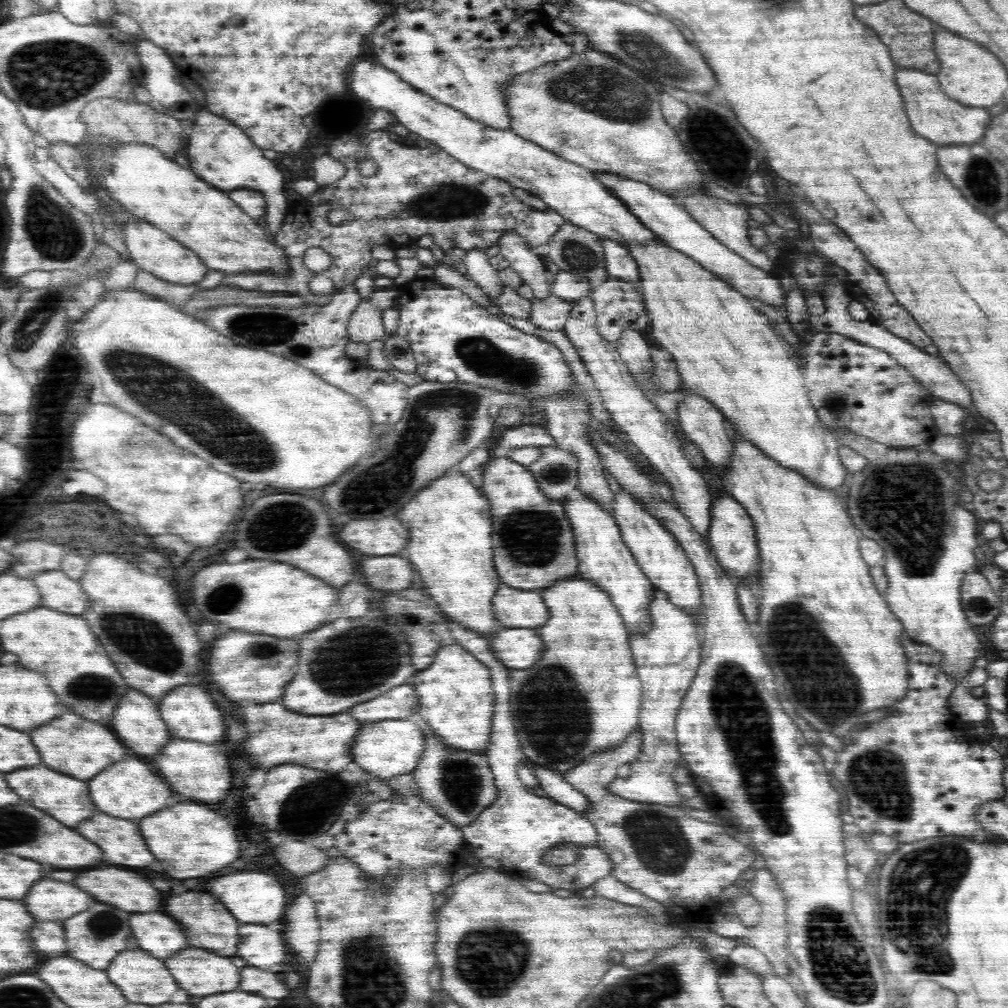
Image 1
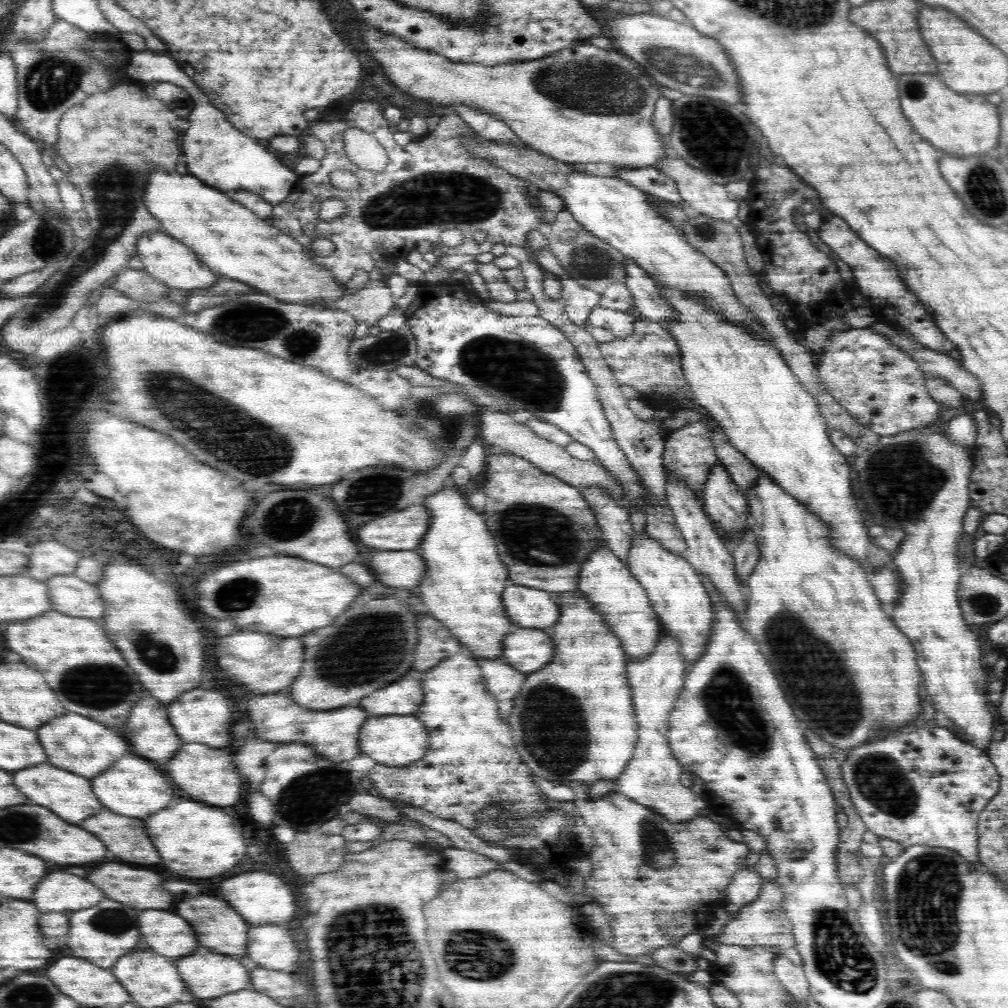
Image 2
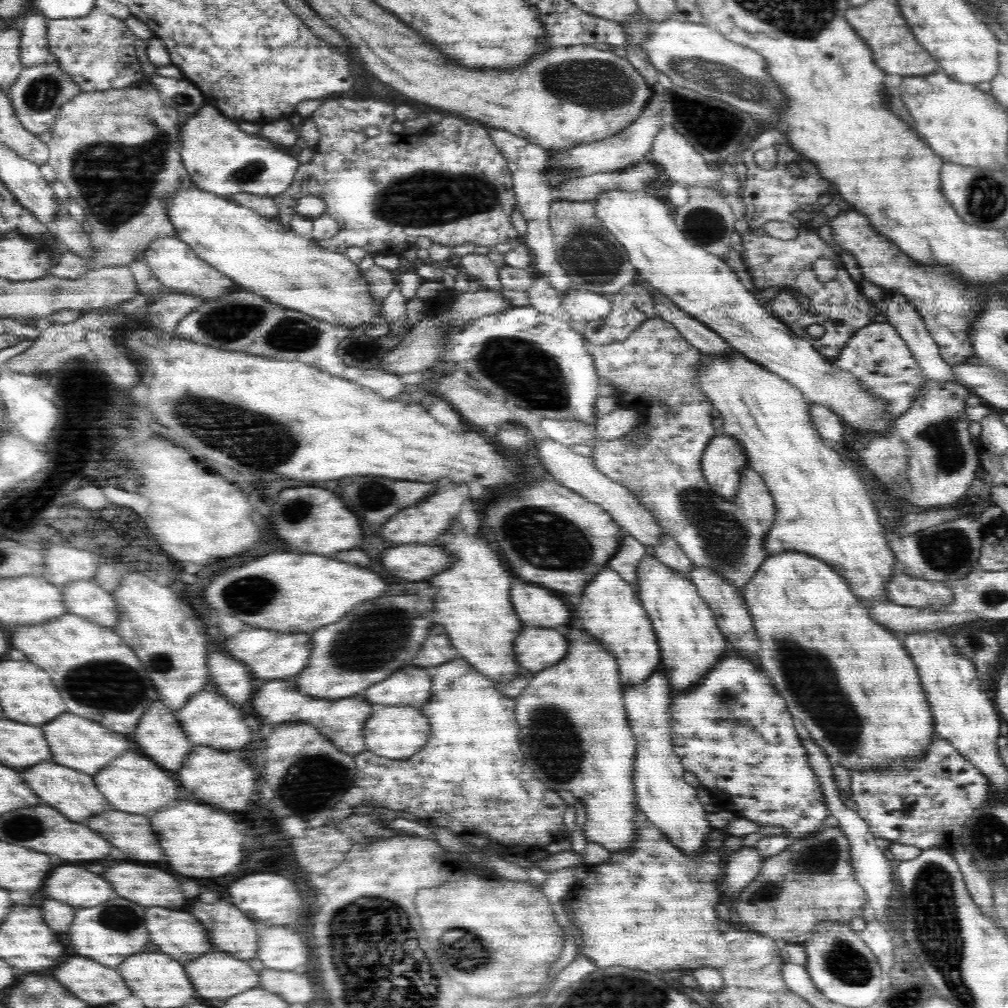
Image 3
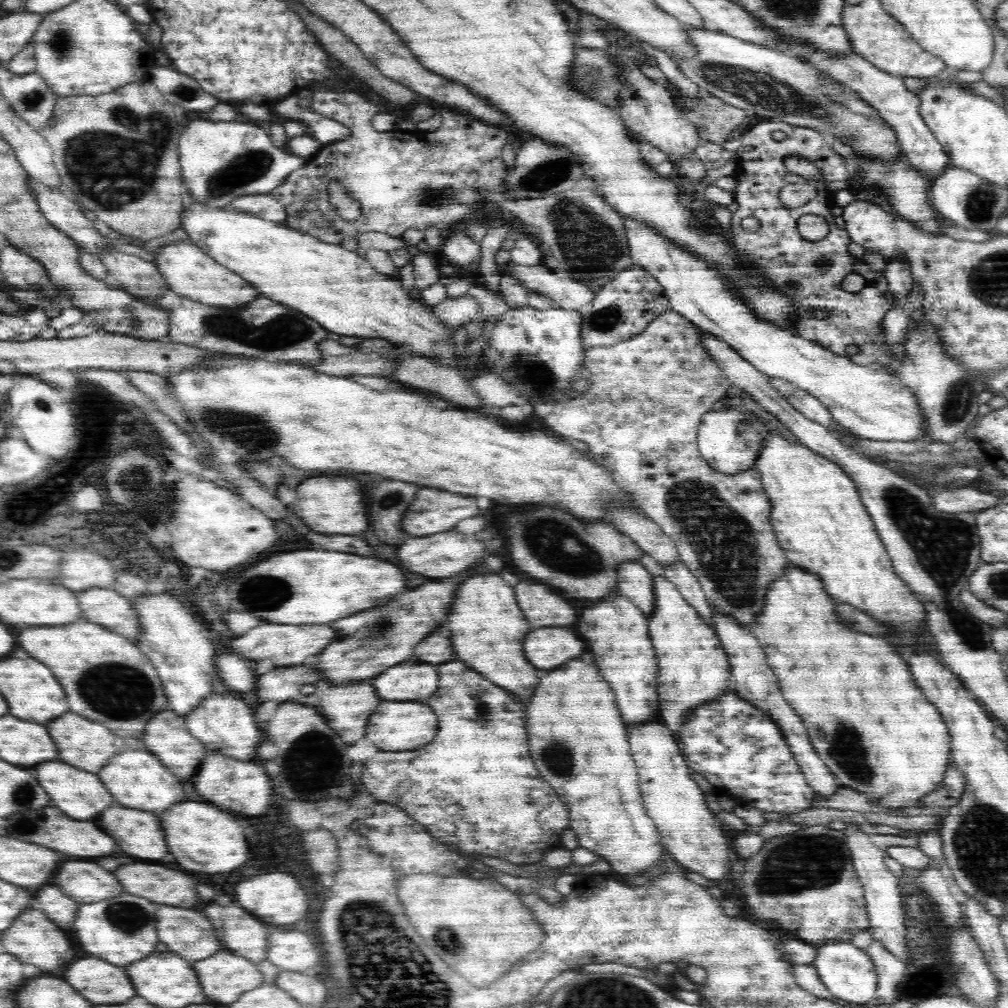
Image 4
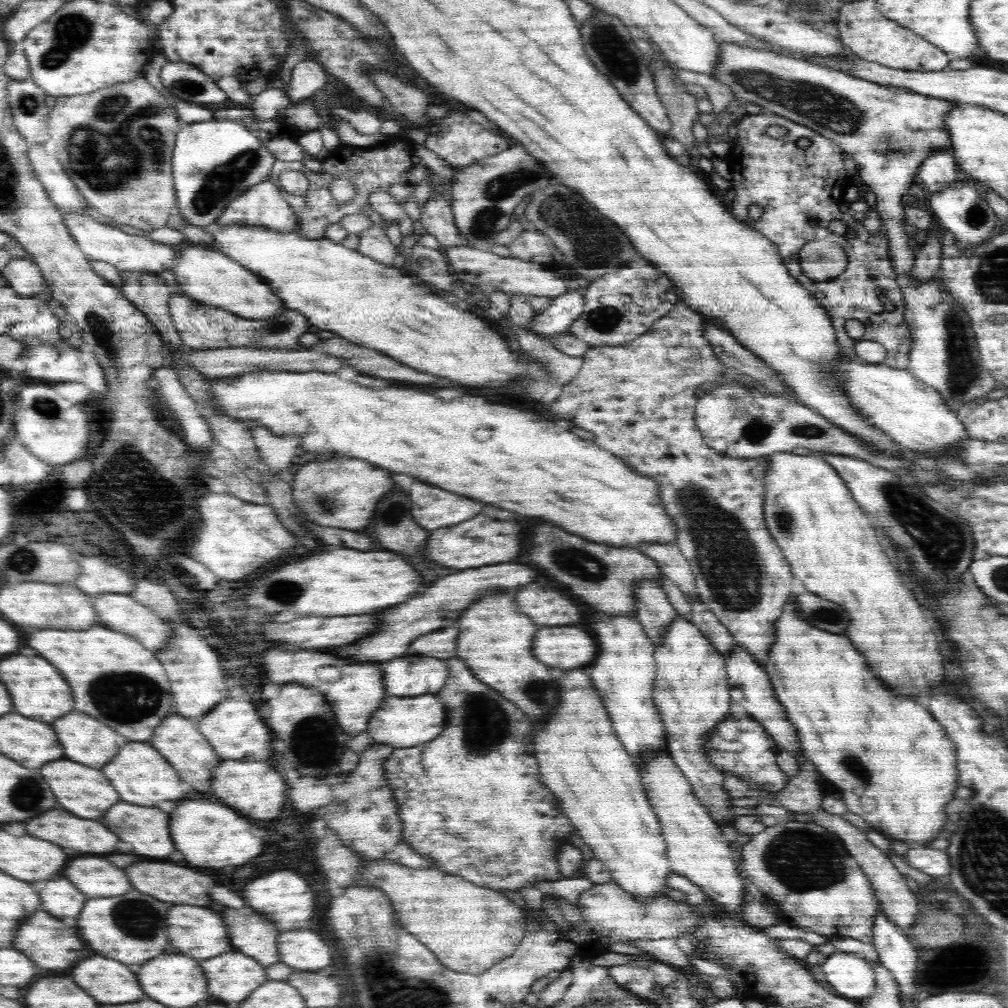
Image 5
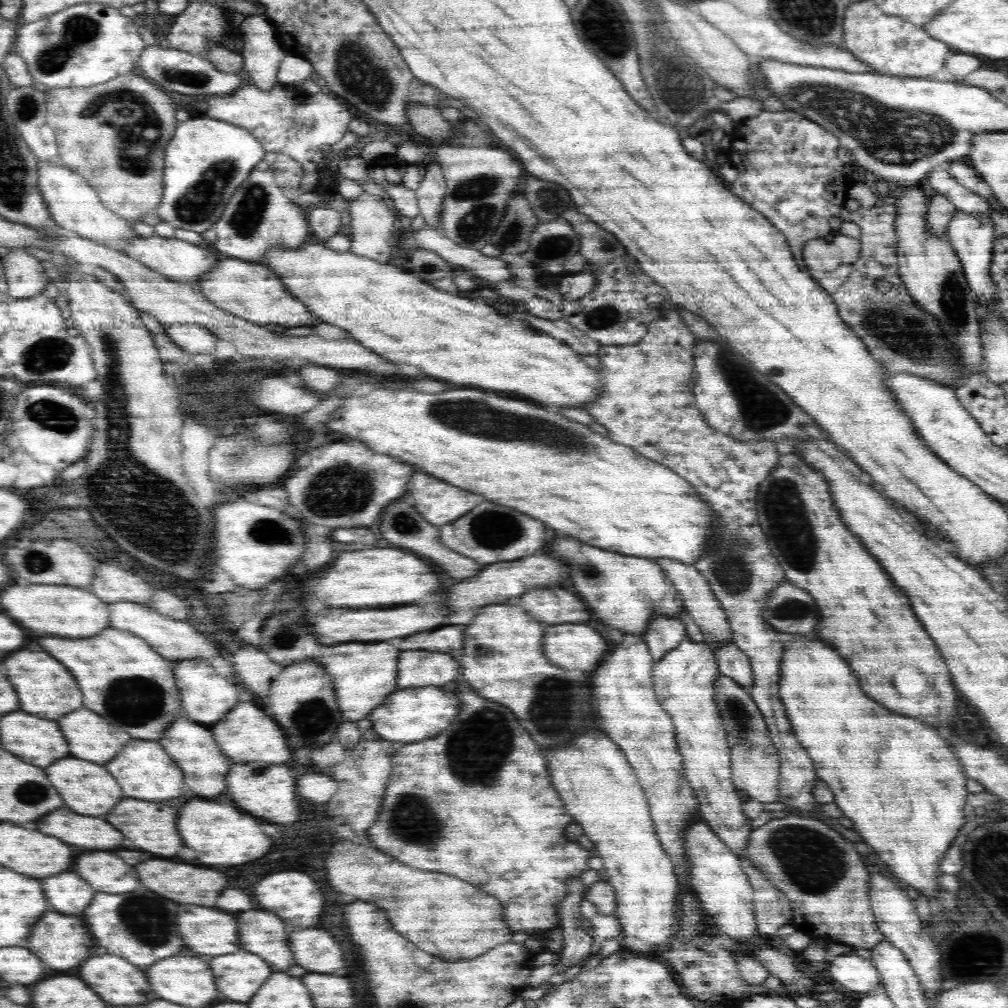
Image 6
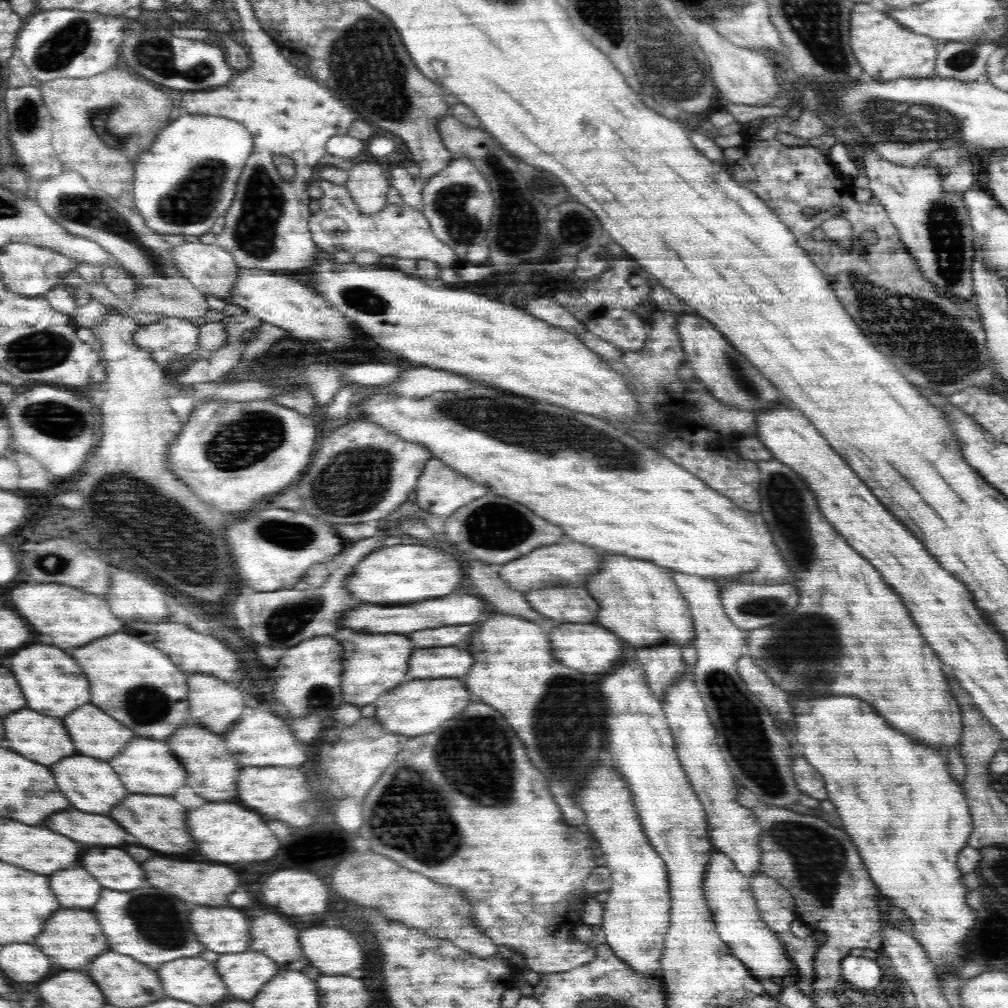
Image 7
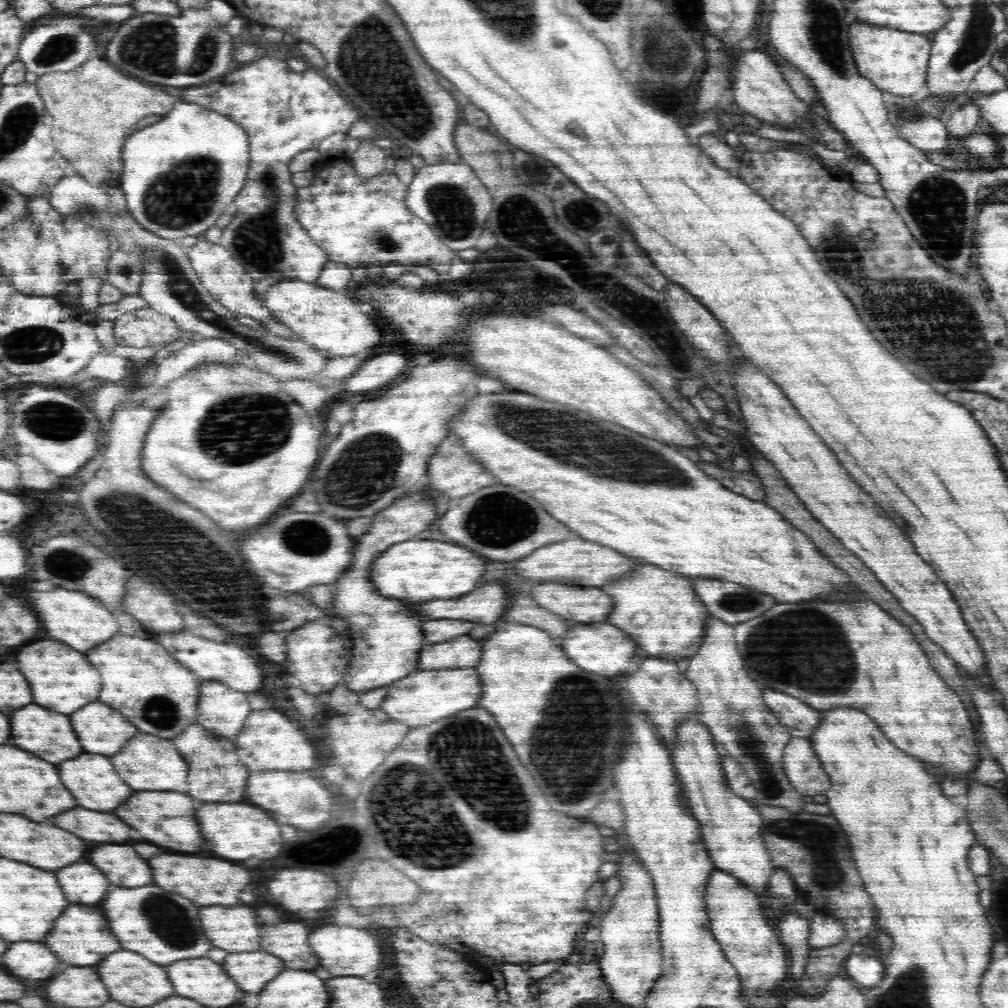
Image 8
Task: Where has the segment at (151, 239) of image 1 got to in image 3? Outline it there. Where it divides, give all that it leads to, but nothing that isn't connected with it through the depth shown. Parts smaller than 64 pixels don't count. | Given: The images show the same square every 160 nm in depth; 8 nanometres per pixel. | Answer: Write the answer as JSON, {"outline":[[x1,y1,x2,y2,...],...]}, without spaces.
{"outline":[[160,237,148,245,143,253,153,275,172,292,186,292,202,298,216,299,216,296,231,294,238,291,240,284,220,272,217,268,206,264,191,248,187,242,180,240,180,237]]}

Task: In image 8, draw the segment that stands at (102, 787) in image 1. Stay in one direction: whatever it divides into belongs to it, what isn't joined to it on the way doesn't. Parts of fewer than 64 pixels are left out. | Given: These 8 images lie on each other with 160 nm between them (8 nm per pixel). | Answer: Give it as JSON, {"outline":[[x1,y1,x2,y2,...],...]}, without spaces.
{"outline":[[142,732,112,756,112,764,120,778,134,790,176,790,188,778,188,766,172,742]]}

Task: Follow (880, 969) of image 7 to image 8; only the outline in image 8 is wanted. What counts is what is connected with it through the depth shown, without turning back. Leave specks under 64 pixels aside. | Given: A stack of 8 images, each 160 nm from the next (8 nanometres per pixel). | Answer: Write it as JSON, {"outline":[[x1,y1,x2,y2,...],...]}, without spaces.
{"outline":[[851,954,844,962,844,971,864,990,878,985,885,975,886,965,879,956]]}

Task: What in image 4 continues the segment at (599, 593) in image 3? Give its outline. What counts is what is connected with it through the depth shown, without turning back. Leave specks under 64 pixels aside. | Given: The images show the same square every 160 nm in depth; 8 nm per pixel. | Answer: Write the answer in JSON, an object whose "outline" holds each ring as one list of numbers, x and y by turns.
{"outline":[[622,593,610,595,592,604,596,606,580,612,578,632,588,640,588,646,594,654,594,663,600,668,598,671,602,677,612,686,620,717,624,719,626,728,631,730,632,727,650,722,659,715,659,668,649,635,649,617]]}

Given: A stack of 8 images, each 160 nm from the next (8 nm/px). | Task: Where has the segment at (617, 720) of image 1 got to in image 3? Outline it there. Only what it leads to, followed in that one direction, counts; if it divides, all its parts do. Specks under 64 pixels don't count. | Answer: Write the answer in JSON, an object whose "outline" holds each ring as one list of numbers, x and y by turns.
{"outline":[[566,628,565,636,572,642,572,648,568,648,568,656,564,660,560,660,558,664,554,664,552,668,546,668,544,672,536,672,526,690,516,697,516,720,520,724,520,742,524,748,524,758,527,760,529,766,535,777,539,780,544,780,544,784,554,790,568,790,578,801,586,804,586,824,584,824,584,837,589,843,597,843,606,850,611,852,627,852,630,854,632,848,635,847,636,840,638,840,638,828,635,827,636,808,636,790,634,782,634,761,636,756,636,739,630,730,630,723,627,717,624,700,622,700,622,688,620,688,620,671,618,671,616,657,612,656,610,651,606,652,604,648,600,648,600,644,596,644,596,640,592,640,590,635,586,632,580,632,577,628]]}

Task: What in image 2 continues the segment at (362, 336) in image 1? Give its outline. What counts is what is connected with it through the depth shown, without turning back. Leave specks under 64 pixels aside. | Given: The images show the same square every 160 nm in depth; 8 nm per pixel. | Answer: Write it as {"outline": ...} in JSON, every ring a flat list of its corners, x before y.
{"outline":[[385,279,368,280,364,287,353,296,336,300,331,309,339,309,351,314,357,323,377,326,378,320,386,317,394,307,392,291]]}

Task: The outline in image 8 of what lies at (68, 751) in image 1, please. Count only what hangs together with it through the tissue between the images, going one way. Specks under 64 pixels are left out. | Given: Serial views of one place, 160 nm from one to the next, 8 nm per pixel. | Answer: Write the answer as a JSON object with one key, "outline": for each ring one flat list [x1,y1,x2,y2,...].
{"outline":[[102,702,86,704,80,712,74,712,72,726,84,750,94,754,114,754,138,734,135,724]]}

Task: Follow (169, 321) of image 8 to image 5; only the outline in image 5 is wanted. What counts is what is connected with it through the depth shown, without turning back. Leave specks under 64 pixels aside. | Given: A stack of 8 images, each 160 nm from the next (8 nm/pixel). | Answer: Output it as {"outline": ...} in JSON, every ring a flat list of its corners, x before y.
{"outline":[[171,296,169,303,170,317,174,321,183,344,197,351,238,346,296,351,300,344,300,337,308,333,308,326,310,326,308,320,304,320,304,316,294,310,284,312,284,316,246,319,205,303,201,303,199,306,185,296]]}

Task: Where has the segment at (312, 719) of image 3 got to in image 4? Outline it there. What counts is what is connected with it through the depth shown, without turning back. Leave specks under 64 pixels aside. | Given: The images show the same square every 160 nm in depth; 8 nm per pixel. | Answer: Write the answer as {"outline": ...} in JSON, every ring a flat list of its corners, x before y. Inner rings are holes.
{"outline":[[300,666,300,704,314,706,318,714,321,714,323,719,328,722,328,726,334,732,338,732,338,736,346,744,354,744,364,737,369,716,376,712,380,698,376,696,376,691,368,682,356,682,346,688,334,688,328,682,331,680,324,680,312,666],[312,686,314,686,314,690,308,692,308,688,312,688]]}

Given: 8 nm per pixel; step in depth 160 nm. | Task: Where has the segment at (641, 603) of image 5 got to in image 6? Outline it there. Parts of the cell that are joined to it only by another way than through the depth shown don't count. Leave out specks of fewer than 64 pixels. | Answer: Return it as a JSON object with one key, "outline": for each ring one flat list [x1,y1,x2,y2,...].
{"outline":[[656,615,644,634,644,640,655,662,660,662,670,651,674,651,683,638,686,628,681,620,670,615]]}

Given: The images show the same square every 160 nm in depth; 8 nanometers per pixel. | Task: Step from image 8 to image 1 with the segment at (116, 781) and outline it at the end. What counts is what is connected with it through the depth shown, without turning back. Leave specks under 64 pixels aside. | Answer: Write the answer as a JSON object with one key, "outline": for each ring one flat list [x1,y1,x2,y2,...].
{"outline":[[34,766,34,768,24,768,24,770,16,770,8,774,8,784,14,792,20,794,22,800,32,800,36,808,48,812,50,816,54,816,56,820,60,820,62,824,74,826,90,816,96,814,96,806,88,796,88,804,80,806,80,792,88,792,88,786,80,780,74,780,70,776,62,776,46,766]]}

